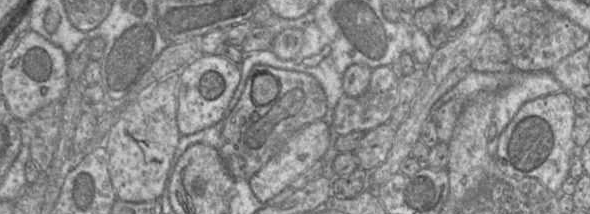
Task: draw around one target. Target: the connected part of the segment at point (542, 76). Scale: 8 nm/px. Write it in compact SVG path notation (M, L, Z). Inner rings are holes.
M514 69L511 72L478 72L471 70L453 88L435 102L433 105L433 111L450 100L458 97L472 97L481 91L496 92L497 99L495 103L494 123L497 127L497 133L494 139L488 142L488 153L496 160L500 135L517 114L519 109L526 102L549 94L558 93L561 90L563 90L562 85L550 71L519 71Z

